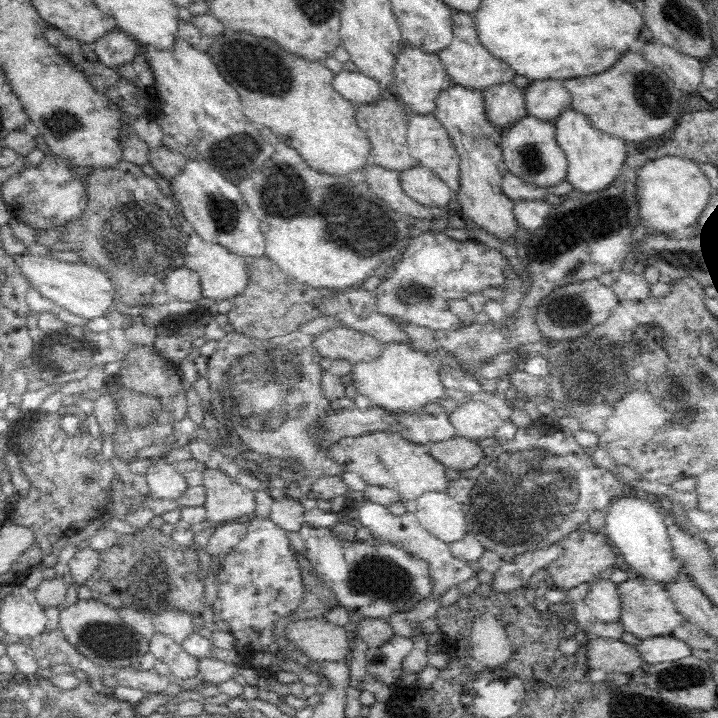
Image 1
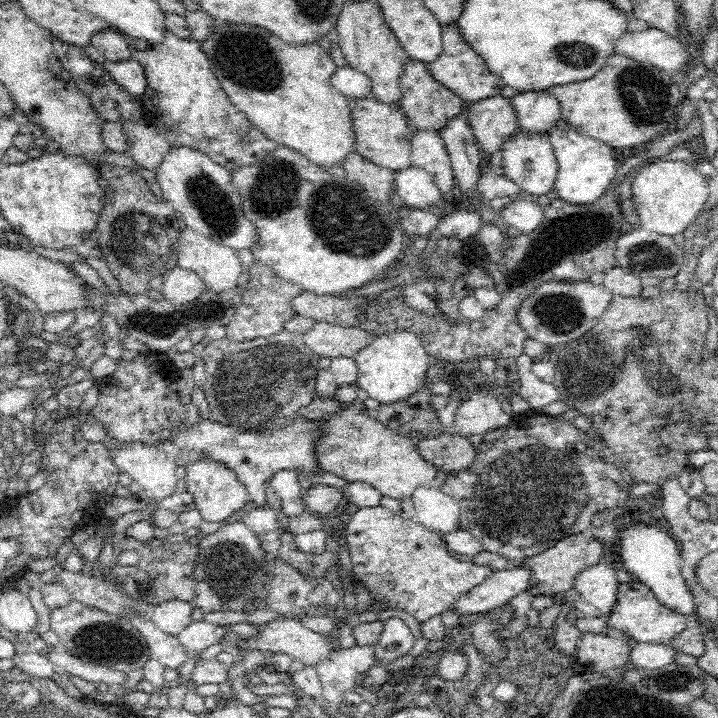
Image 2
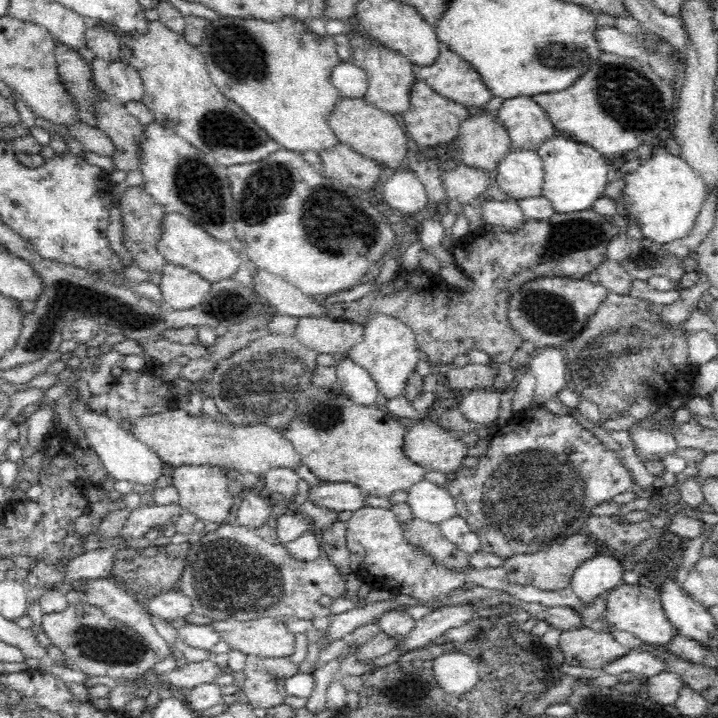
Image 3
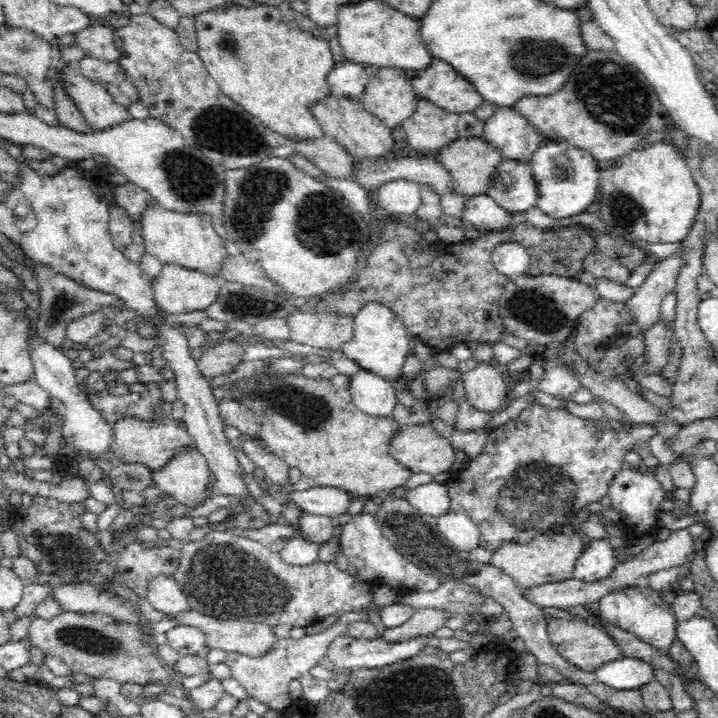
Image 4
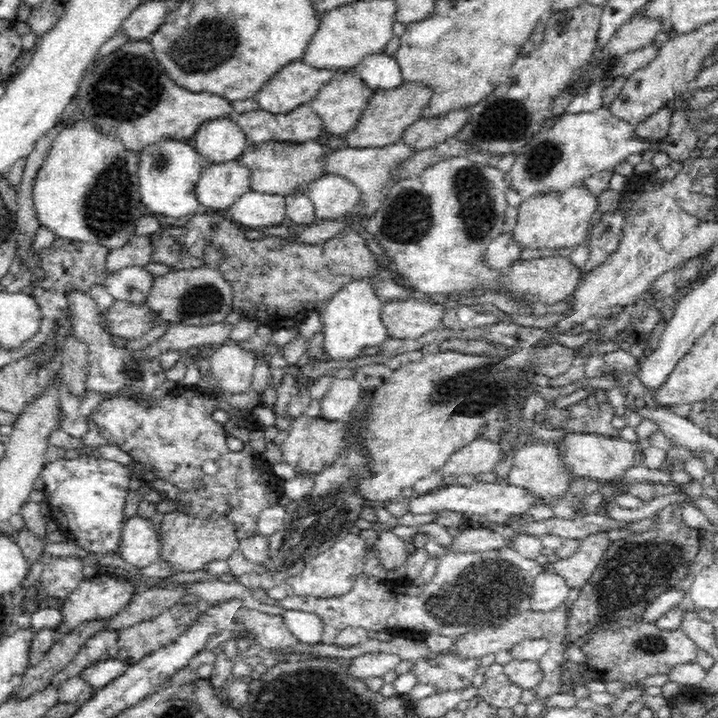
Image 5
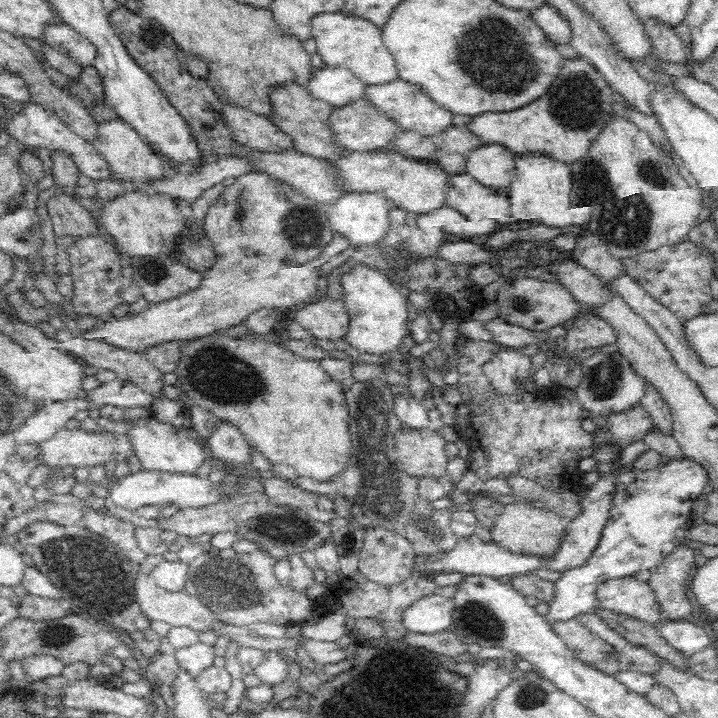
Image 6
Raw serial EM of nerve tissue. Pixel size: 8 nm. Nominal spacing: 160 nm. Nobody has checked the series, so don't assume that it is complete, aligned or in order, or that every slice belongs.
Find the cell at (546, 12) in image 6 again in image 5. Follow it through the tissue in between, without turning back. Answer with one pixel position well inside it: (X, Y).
(147, 17)

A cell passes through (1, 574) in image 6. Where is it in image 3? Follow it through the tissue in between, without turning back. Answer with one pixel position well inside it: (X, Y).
(10, 598)

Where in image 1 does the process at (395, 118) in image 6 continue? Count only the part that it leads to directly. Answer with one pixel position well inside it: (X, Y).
(469, 65)

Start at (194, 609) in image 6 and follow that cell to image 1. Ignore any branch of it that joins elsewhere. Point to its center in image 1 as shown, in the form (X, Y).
(322, 642)

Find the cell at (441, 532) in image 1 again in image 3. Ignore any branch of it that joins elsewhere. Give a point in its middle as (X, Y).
(432, 504)

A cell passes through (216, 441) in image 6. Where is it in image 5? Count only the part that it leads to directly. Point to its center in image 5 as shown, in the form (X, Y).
(479, 458)

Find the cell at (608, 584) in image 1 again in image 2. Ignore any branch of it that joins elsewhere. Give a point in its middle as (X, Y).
(595, 590)

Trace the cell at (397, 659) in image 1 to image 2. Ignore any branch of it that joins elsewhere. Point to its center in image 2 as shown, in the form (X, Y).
(397, 640)

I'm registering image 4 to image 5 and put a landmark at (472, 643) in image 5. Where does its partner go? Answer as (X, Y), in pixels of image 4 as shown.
(237, 634)

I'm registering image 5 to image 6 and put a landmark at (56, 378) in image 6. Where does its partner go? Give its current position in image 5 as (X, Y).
(664, 390)

